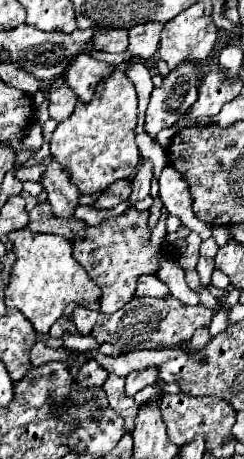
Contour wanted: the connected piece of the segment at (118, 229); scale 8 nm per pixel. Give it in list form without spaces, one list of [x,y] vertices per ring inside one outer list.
[[[130,207],[126,213],[118,217],[110,217],[96,227],[86,227],[84,237],[76,237],[72,241],[74,259],[88,271],[88,275],[100,285],[102,313],[116,313],[122,305],[126,305],[136,291],[136,281],[140,275],[154,275],[158,271],[158,259],[168,253],[166,245],[150,245],[148,227],[150,211],[138,211]]]

